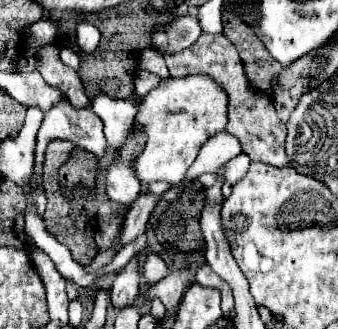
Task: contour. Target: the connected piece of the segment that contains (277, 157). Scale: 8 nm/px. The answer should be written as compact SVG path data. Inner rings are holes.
M202 34L198 42L194 42L190 48L174 54L164 56L166 66L170 70L170 78L184 78L192 74L204 74L210 76L216 84L224 88L228 94L228 124L226 130L234 134L240 140L242 152L250 156L252 162L266 162L272 166L288 166L288 156L284 150L284 138L286 138L286 126L278 120L274 104L270 96L258 88L254 88L244 72L244 64L238 56L238 50L234 44L224 36L206 36Z

